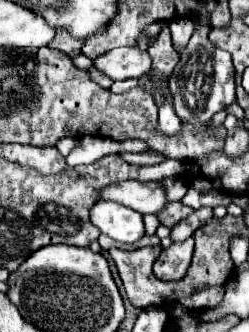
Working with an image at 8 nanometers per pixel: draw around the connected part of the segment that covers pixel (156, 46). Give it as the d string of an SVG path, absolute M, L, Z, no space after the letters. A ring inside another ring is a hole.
M168 24L162 26L156 42L148 48L148 54L152 56L152 82L156 82L162 88L164 80L172 74L172 70L180 58L178 52L172 48Z

